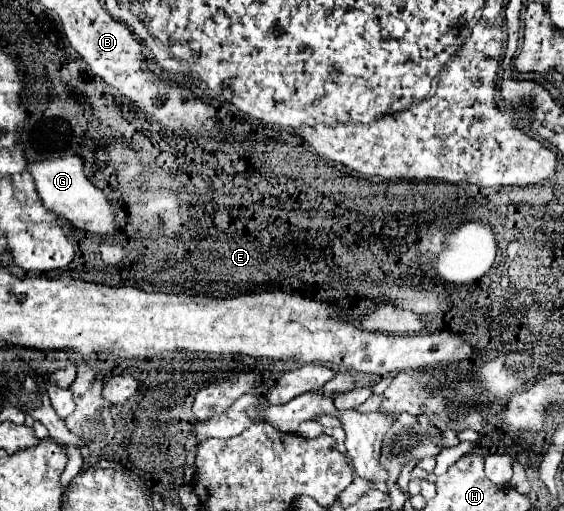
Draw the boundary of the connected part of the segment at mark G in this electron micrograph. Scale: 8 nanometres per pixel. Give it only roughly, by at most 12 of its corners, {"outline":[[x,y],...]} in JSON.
{"outline":[[79,156],[29,162],[43,206],[93,234],[115,208]]}

